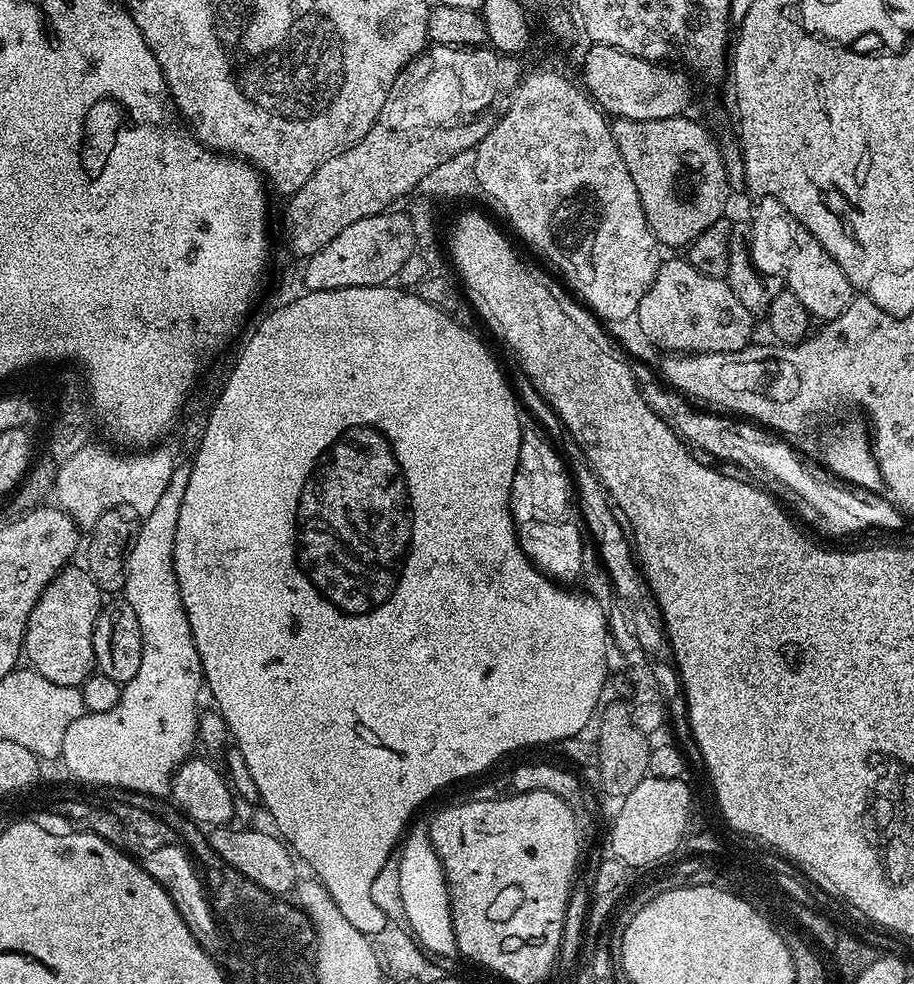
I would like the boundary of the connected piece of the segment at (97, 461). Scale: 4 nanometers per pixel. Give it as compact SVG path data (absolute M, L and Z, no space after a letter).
M89 442L82 450L57 467L53 488L57 507L69 513L77 527L91 531L106 510L129 507L142 518L154 510L159 497L166 490L175 468L176 456L165 446L118 456L110 449Z

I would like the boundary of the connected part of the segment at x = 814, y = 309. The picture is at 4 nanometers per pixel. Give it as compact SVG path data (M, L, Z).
M761 196L755 203L756 209L750 217L750 251L756 269L782 277L785 289L804 303L809 317L831 318L845 312L853 302L854 289L846 274L842 274L842 266L838 266L822 242L818 242L818 238L814 238L814 234L810 234L810 230L806 230L806 226L782 206L782 202L773 196Z

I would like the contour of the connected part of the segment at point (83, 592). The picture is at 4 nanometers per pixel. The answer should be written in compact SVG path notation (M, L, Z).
M76 567L65 568L48 583L46 590L42 590L34 610L28 616L23 650L23 655L33 672L42 674L42 678L50 678L50 682L54 682L58 686L70 686L71 688L79 688L85 678L93 675L94 669L97 667L94 634L96 620L102 609L100 587L97 586L88 571L83 567Z

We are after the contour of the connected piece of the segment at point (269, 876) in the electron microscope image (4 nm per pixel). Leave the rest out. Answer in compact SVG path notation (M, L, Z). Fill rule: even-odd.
M216 826L209 831L212 833L209 834L206 844L214 855L234 866L234 870L238 870L246 878L250 878L250 882L262 886L262 890L277 894L291 893L298 883L296 877L298 860L287 843L271 831L255 832L252 828L232 827Z

